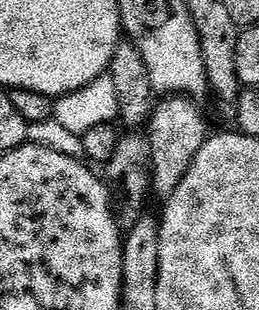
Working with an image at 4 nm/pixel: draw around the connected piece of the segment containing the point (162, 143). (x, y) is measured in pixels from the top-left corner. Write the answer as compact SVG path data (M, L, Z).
M169 97L158 102L151 112L147 124L147 138L151 149L151 191L158 200L164 201L172 197L175 189L179 189L179 181L191 169L191 161L195 161L195 153L205 143L205 119L197 115L194 104L185 97Z

